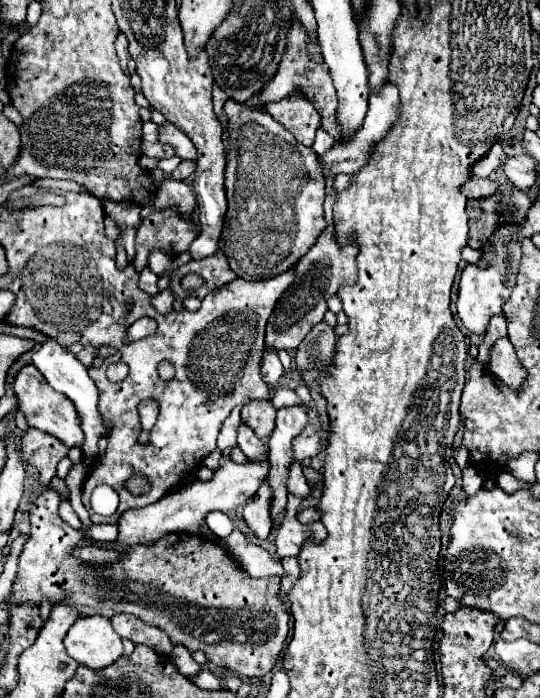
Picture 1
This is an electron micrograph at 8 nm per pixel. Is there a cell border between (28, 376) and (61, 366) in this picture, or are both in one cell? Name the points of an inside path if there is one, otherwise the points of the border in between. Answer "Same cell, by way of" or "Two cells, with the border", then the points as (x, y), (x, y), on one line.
Two cells, with the border (32, 364), (41, 372), (41, 375), (45, 377), (47, 383), (55, 391), (62, 393), (73, 402), (80, 418)

